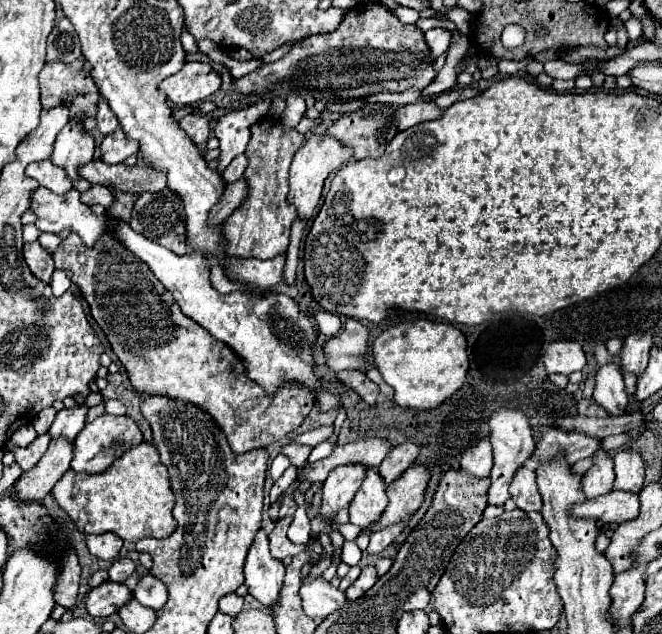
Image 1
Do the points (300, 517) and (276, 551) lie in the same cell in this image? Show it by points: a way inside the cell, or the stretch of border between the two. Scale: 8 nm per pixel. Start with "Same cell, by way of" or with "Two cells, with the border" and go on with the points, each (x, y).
Two cells, with the border (293, 515), (292, 524), (287, 532), (288, 539), (296, 545), (304, 545), (310, 541), (312, 536)

